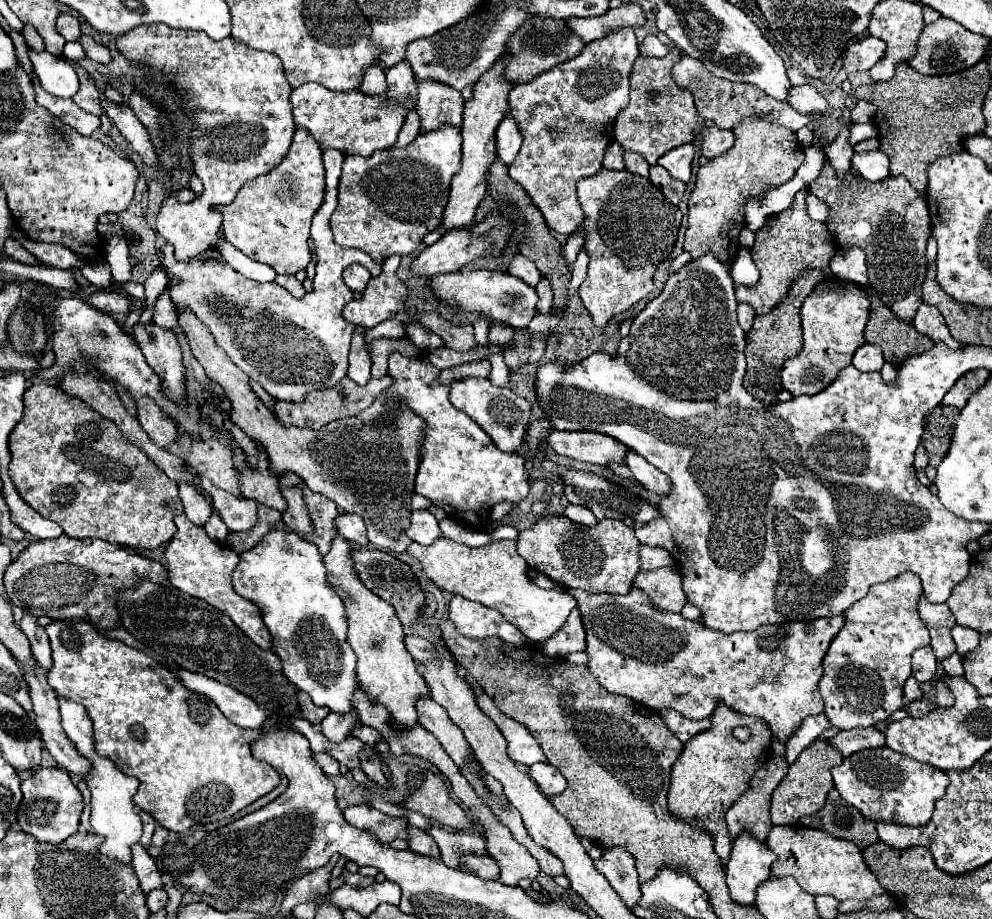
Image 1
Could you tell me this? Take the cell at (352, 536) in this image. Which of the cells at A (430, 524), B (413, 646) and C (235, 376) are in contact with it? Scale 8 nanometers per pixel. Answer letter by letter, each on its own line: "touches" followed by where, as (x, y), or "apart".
A: apart
B: apart
C: touches (364, 522)

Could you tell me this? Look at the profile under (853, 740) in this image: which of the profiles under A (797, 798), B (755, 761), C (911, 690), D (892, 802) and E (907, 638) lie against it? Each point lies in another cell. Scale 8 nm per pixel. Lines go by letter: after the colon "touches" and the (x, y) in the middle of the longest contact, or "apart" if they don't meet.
A: touches (835, 748)
B: apart
C: apart
D: touches (863, 749)
E: touches (857, 727)

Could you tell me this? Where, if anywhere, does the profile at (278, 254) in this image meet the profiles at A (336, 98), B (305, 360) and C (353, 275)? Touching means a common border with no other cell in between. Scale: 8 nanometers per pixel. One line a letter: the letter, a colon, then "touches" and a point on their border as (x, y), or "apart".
A: touches (312, 137)
B: touches (323, 196)
C: apart

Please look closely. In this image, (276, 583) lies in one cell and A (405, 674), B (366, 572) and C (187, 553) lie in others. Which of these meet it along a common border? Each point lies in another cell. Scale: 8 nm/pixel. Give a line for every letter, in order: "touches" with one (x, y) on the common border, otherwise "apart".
A: touches (349, 643)
B: apart
C: touches (250, 602)

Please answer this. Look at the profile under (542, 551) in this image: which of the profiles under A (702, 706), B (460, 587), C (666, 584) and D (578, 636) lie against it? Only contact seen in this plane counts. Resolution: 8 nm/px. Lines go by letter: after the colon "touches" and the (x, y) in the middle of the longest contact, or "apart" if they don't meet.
A: touches (599, 592)
B: touches (521, 556)
C: touches (634, 577)
D: apart

